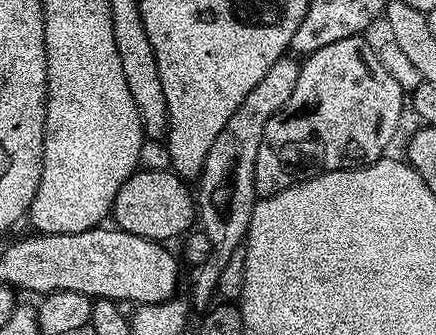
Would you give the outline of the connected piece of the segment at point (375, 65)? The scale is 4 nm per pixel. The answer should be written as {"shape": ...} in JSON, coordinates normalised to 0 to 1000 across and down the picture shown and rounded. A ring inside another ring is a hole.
{"shape":[[[812,104],[791,122],[764,122],[764,134],[745,134],[745,146],[727,146],[727,158],[702,167],[693,179],[681,230],[681,257],[672,263],[672,290],[644,313],[635,337],[608,373],[608,409],[599,421],[599,457],[589,457],[589,493],[585,496],[585,564],[596,585],[633,582],[654,564],[663,564],[672,549],[690,543],[693,534],[709,534],[716,522],[736,522],[745,510],[807,510],[812,499],[842,499],[849,487],[881,472],[890,460],[888,436],[897,427],[897,412],[915,391],[915,364],[924,355],[924,319],[929,331],[929,272],[915,251],[915,236],[878,191],[878,176],[851,143],[851,128],[842,110]]]}

